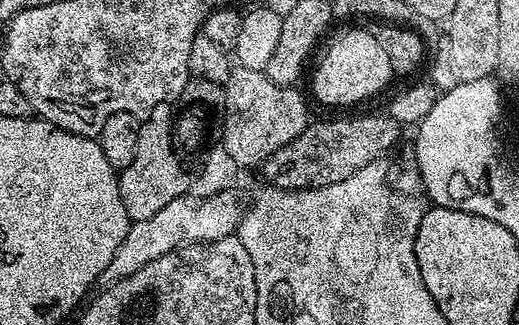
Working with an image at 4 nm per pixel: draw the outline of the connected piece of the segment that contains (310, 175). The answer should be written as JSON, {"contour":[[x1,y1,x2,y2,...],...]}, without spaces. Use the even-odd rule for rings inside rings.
{"contour":[[388,113,361,114,358,118,333,118,330,122,310,121,305,131,295,136,289,144,283,144,279,152,271,152,267,160,262,162,259,173,266,178,268,185,275,190,314,190,327,184,339,184,339,180,347,180,359,168,367,168,367,164,378,161,397,142,402,127]]}

